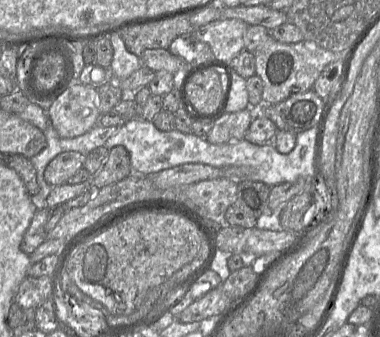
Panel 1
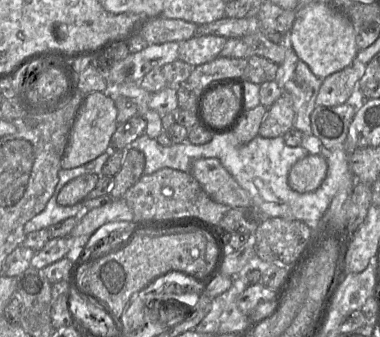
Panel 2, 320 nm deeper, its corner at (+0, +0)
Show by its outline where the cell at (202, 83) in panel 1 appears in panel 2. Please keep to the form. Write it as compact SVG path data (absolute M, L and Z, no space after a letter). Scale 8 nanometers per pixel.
M218 87L203 100L203 116L215 129L226 129L232 126L238 112L238 87Z

